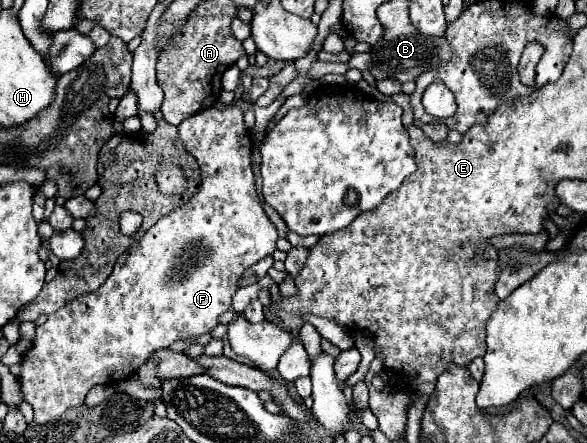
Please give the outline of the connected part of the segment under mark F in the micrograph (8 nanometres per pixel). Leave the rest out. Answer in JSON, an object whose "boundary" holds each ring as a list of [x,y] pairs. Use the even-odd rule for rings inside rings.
{"boundary":[[[238,106],[202,110],[186,118],[178,126],[178,134],[186,150],[200,164],[200,192],[158,220],[140,242],[134,242],[120,260],[116,260],[114,272],[96,292],[78,296],[48,316],[42,326],[36,326],[36,338],[22,358],[22,372],[18,376],[24,400],[34,408],[36,424],[60,418],[68,408],[82,406],[92,386],[116,384],[130,378],[156,350],[170,348],[176,340],[198,338],[212,332],[218,326],[218,318],[232,308],[232,296],[238,290],[238,280],[244,270],[276,250],[278,232],[266,216],[254,188],[250,164],[252,136],[244,126],[242,110]]]}

